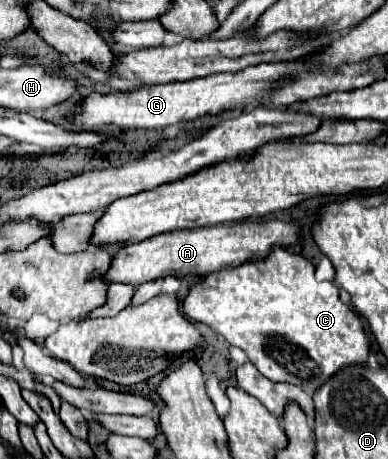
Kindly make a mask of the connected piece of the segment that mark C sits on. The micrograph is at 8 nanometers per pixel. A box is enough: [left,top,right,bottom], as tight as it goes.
[183,247,369,389]

